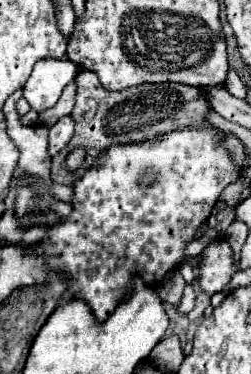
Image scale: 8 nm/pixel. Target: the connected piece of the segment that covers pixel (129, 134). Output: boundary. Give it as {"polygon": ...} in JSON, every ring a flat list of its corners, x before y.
{"polygon":[[79,70,75,76,75,84,77,84,77,98,75,98,75,108,71,112,71,118,75,120,75,134,71,142,53,158,51,166,53,182,65,186,67,184,71,186,87,170,87,166,79,166,75,174,67,170,65,158,75,148,85,150,83,164,93,164,93,160,97,158,97,154,101,154,101,150,105,150,105,146,121,142,141,142,145,138,153,138,157,134,165,134,177,128,201,126,209,110,209,102,201,98,203,88,193,88,183,84,143,84,137,88,107,92,97,82,97,76,89,74,89,70]]}

